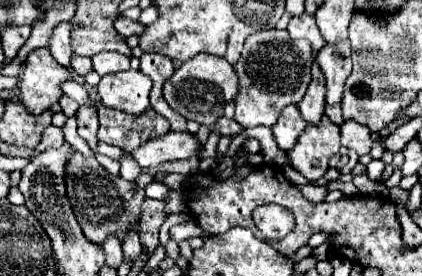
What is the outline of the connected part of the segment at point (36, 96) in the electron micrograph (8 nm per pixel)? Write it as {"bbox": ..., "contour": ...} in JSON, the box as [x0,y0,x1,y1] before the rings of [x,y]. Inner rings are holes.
{"bbox":[18,47,70,115],"contour":[[[46,47],[34,49],[28,53],[24,63],[18,99],[30,113],[40,115],[60,101],[60,97],[64,95],[60,85],[70,79],[70,69],[60,65]]]}

